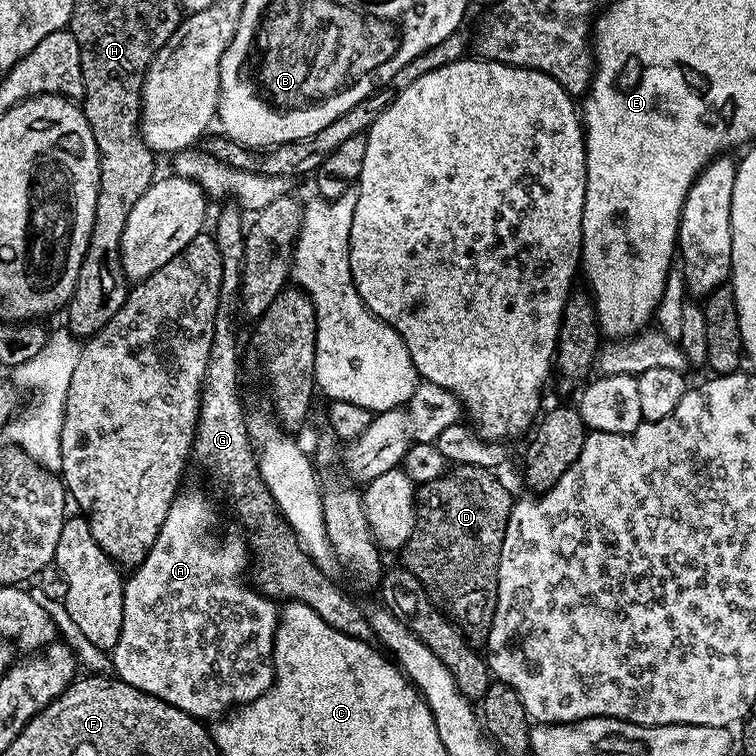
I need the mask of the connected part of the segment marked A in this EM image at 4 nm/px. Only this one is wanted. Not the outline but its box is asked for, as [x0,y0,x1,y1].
[110,490,281,718]

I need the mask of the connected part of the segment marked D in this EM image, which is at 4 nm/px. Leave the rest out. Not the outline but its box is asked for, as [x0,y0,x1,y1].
[402,464,514,646]

